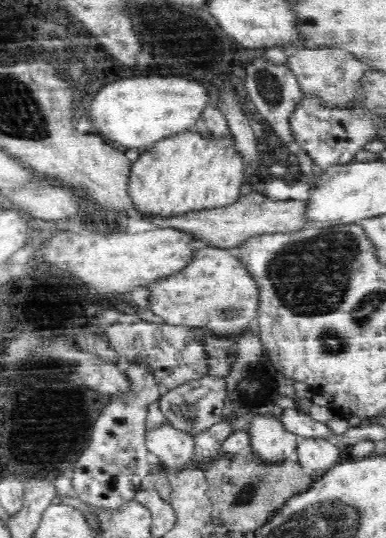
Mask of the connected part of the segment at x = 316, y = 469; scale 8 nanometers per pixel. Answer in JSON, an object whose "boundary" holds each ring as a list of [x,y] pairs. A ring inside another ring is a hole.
{"boundary":[[[317,437],[301,438],[295,452],[304,471],[314,478],[337,464],[340,453],[337,443]]]}

